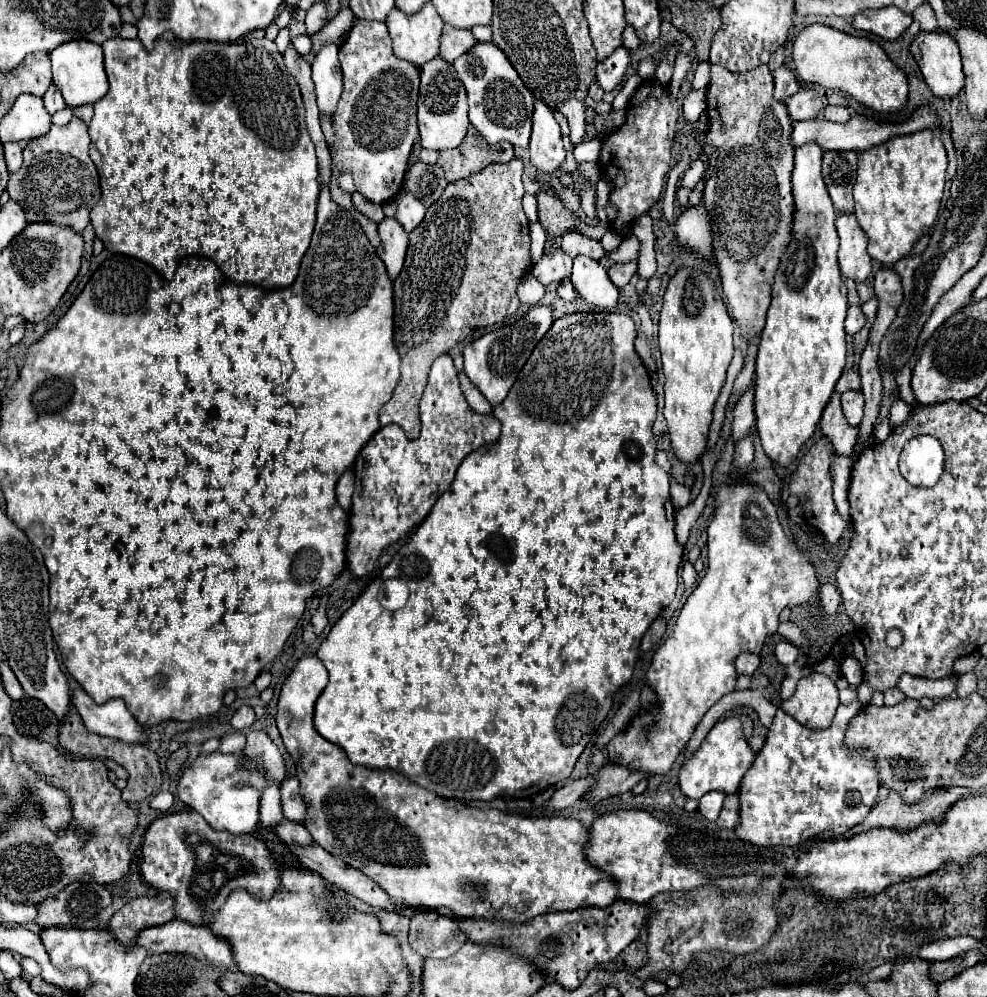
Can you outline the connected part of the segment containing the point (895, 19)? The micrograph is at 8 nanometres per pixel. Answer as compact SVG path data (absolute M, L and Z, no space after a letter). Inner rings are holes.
M895 7L867 9L867 11L853 17L855 29L875 33L875 35L885 37L889 41L897 39L911 23L913 23L913 17L907 13L899 13L899 9L895 9Z

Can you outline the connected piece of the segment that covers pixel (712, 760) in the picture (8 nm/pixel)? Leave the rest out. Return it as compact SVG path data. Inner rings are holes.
M727 717L713 725L713 729L707 733L699 749L681 765L679 769L679 787L689 799L701 799L705 793L717 789L725 791L727 795L737 793L739 783L745 775L745 771L751 767L755 759L755 753L751 751L745 735L743 725L739 717Z

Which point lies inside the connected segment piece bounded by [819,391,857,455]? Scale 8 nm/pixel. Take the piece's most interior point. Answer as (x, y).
(833, 425)

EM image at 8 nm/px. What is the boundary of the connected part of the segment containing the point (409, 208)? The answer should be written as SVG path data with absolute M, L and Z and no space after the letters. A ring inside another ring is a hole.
M401 191L399 195L399 207L397 207L397 221L403 225L403 229L409 233L415 229L423 217L425 217L425 207L407 191Z

